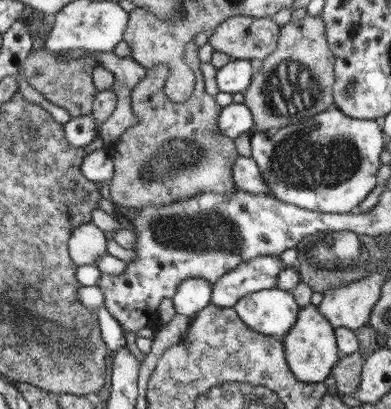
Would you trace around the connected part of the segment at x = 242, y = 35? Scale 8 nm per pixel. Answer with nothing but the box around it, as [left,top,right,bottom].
[209,17,279,61]

